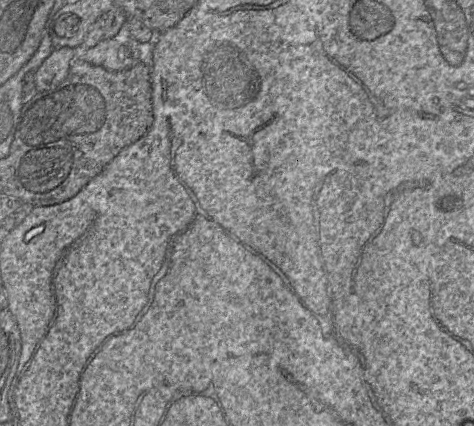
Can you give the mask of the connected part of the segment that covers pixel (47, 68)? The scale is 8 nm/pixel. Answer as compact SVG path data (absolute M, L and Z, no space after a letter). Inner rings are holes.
M70 47L55 48L36 71L36 89L47 91L59 85L68 75L80 49Z

